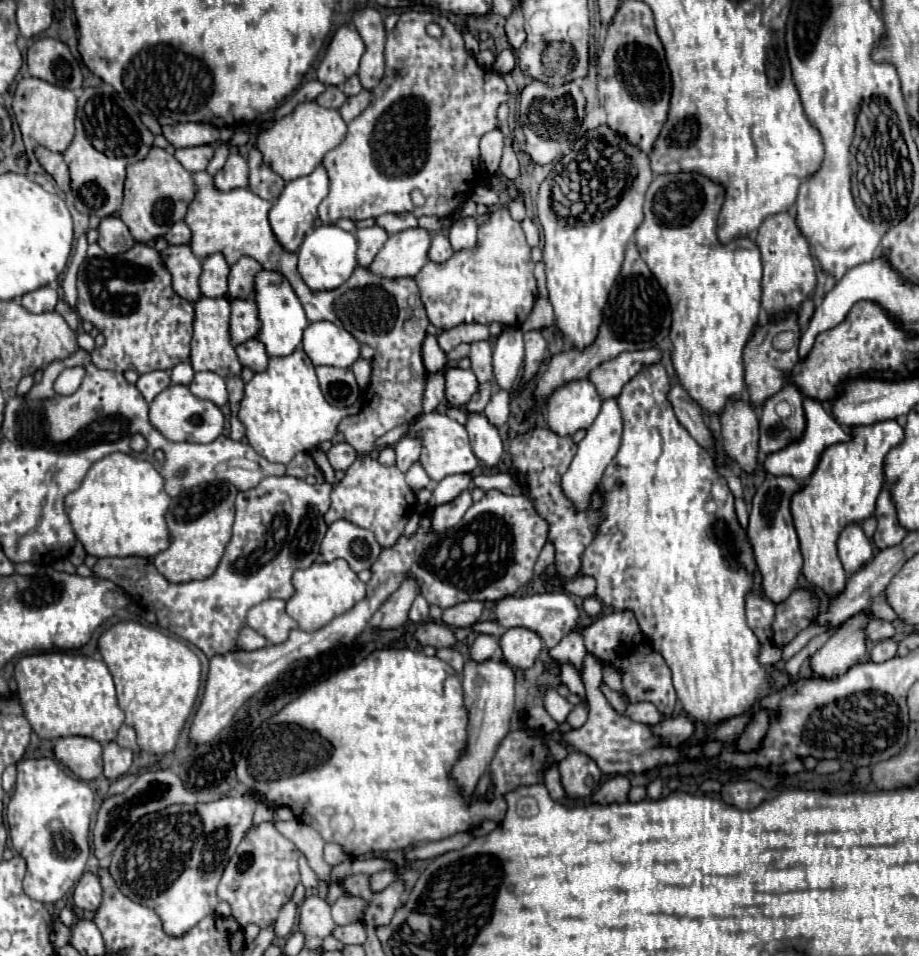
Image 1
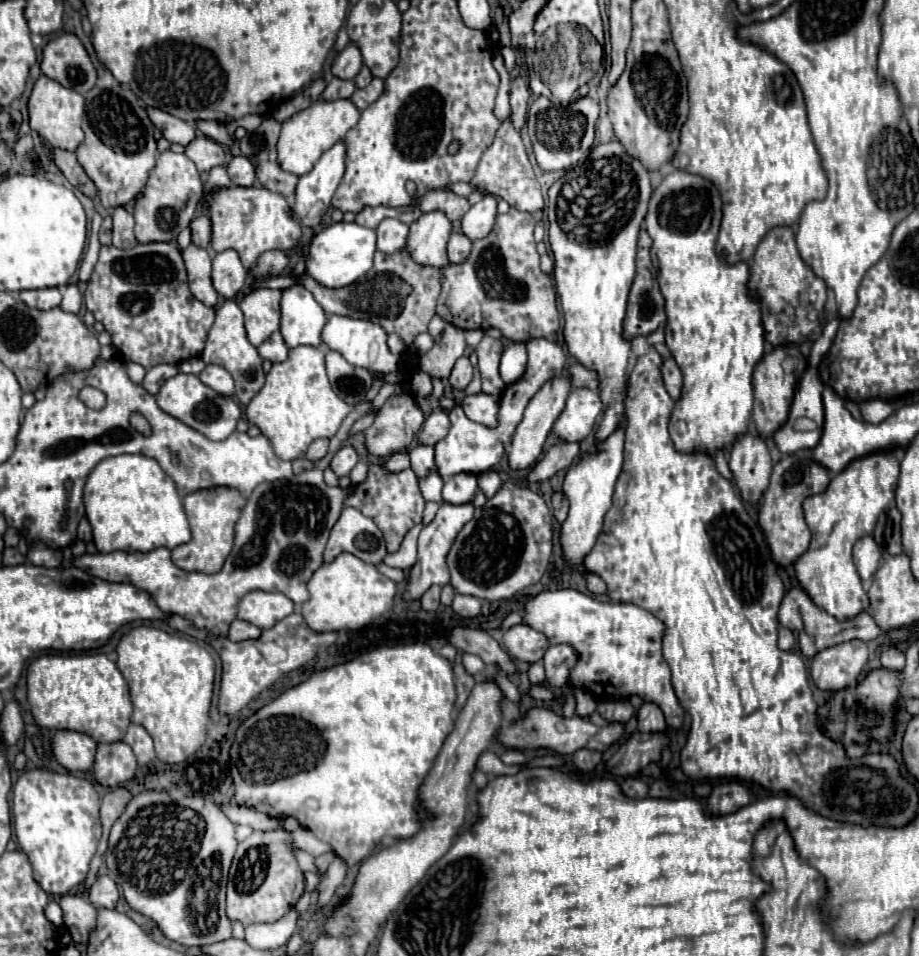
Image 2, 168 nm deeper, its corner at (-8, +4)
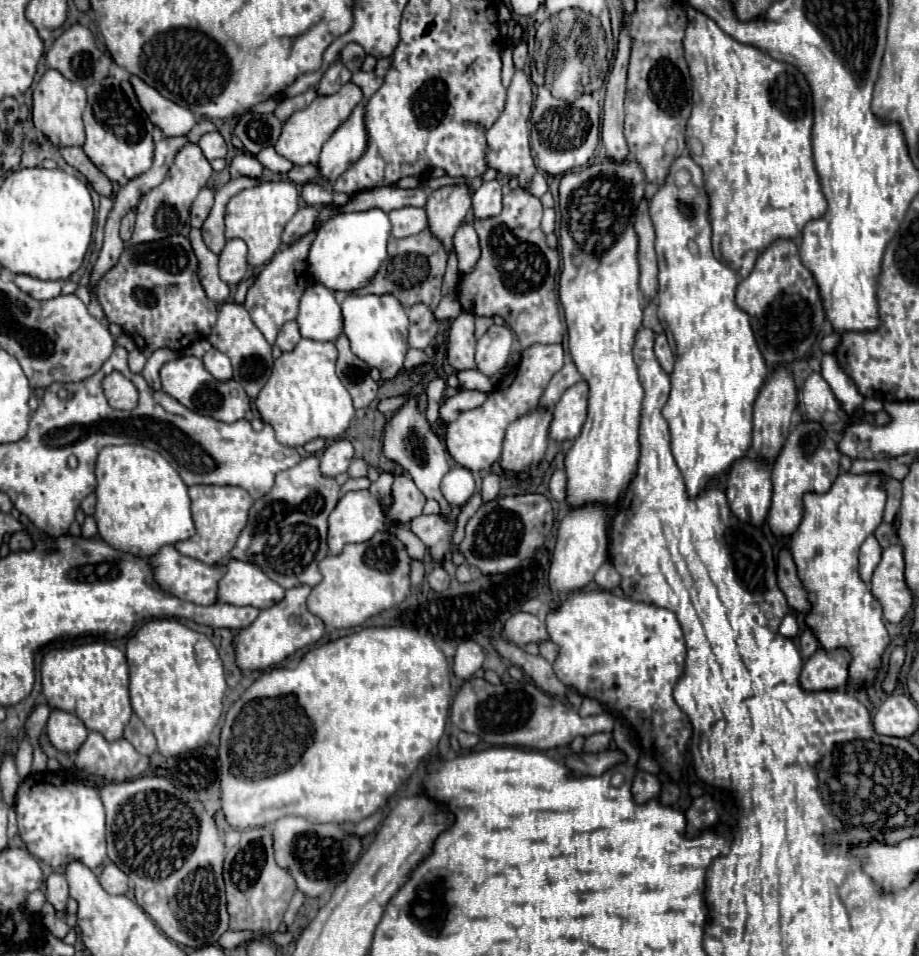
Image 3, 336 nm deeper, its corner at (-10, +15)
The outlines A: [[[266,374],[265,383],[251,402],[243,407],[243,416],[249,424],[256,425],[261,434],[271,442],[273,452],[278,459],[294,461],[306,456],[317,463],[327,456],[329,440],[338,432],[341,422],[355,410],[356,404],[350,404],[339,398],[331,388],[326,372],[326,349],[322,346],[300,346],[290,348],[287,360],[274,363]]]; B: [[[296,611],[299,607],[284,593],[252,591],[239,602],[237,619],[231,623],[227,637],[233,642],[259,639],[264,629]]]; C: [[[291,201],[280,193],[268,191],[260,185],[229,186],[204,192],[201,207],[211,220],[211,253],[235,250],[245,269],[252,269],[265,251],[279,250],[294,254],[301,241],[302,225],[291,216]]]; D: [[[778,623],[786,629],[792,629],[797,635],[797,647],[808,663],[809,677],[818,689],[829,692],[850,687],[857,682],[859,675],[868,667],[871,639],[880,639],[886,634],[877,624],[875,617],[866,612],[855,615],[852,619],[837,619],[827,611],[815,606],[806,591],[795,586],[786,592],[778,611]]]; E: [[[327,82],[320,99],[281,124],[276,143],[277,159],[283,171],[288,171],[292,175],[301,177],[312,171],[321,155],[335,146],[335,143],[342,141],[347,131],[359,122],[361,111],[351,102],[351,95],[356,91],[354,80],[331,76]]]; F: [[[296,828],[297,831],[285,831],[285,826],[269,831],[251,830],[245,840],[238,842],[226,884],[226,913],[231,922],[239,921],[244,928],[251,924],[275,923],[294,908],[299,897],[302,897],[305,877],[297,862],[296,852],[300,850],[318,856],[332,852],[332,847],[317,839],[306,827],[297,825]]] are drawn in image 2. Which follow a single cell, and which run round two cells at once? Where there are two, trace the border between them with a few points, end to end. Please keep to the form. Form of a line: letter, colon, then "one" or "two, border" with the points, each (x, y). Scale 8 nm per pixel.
A: two, border (329, 439), (325, 437), (317, 438), (306, 449), (305, 455)
B: two, border (237, 619), (247, 620), (262, 630)
C: one
D: two, border (869, 644), (859, 638), (853, 638), (826, 646), (818, 650), (809, 659)
E: two, border (321, 98), (326, 100), (350, 98)
F: one

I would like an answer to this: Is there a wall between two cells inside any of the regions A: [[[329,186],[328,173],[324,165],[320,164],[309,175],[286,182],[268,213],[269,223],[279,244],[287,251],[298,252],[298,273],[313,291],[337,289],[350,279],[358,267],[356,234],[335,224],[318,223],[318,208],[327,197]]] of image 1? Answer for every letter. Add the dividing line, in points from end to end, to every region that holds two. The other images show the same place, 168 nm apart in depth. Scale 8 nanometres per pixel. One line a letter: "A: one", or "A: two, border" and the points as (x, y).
A: two, border (317, 222), (303, 237), (297, 250)

